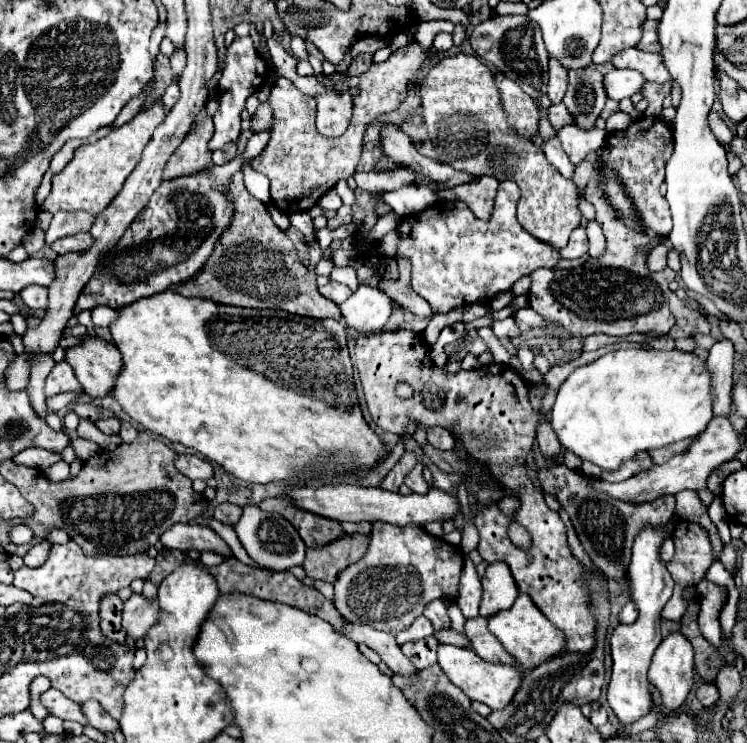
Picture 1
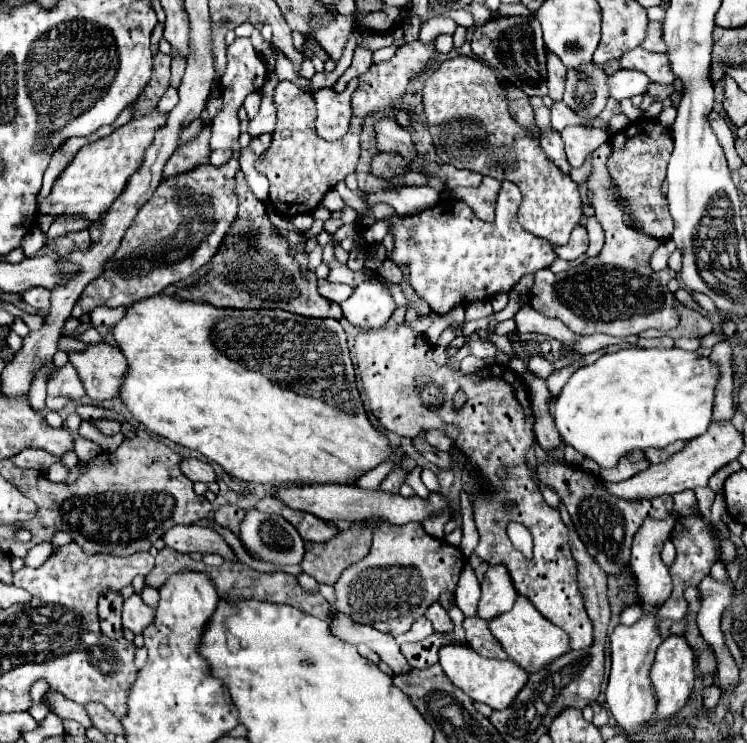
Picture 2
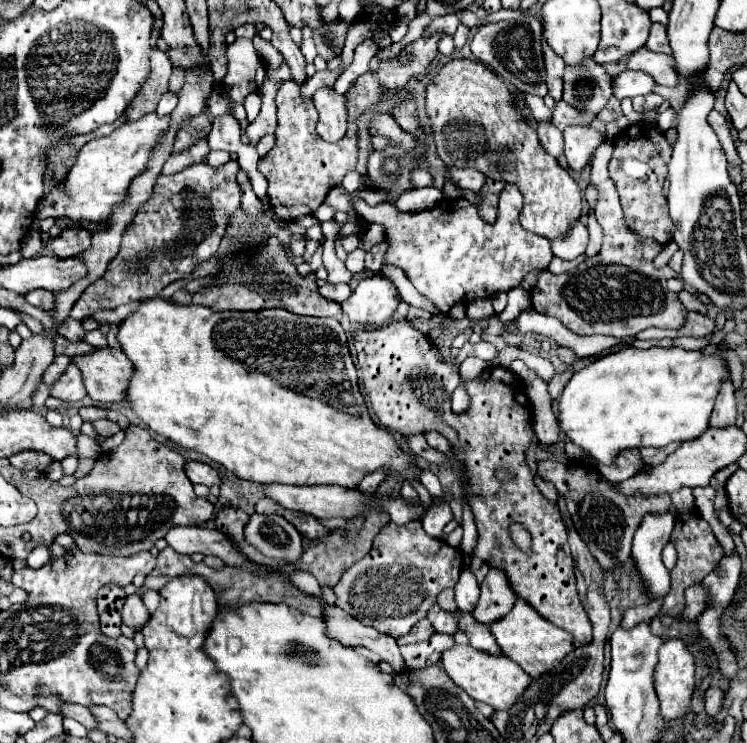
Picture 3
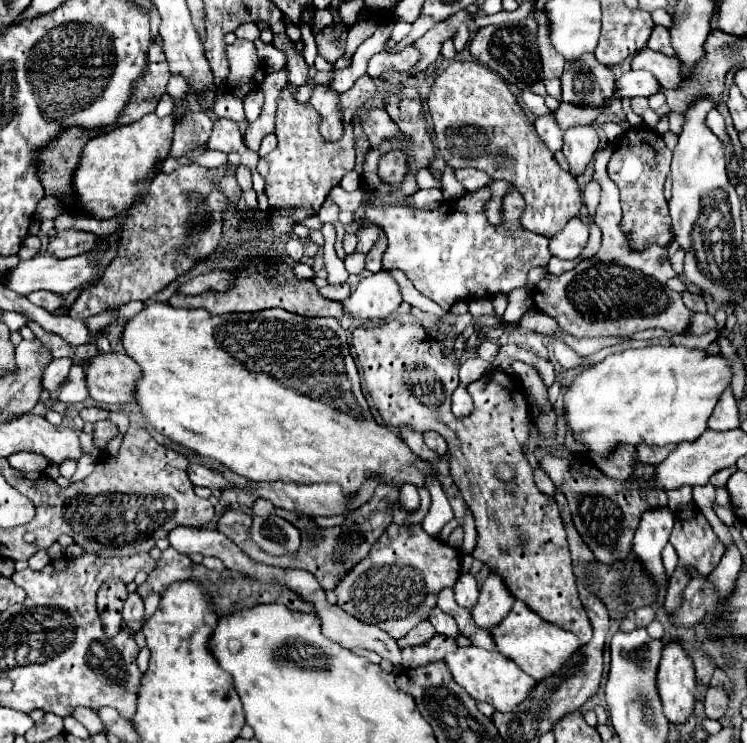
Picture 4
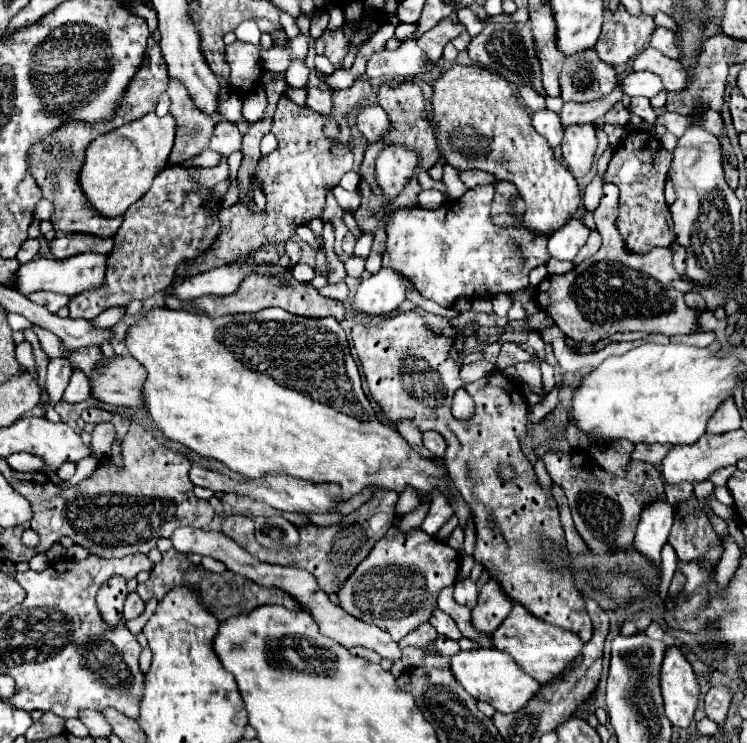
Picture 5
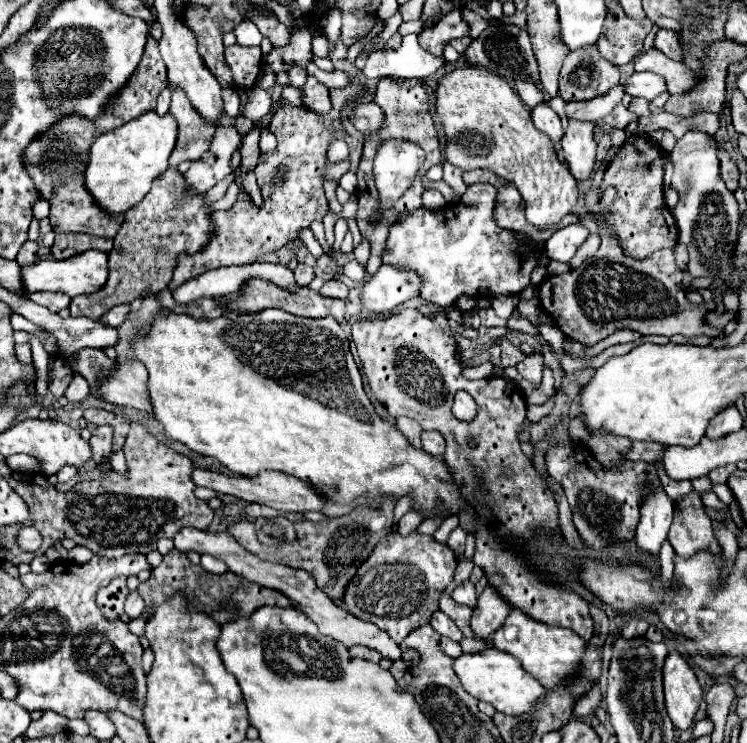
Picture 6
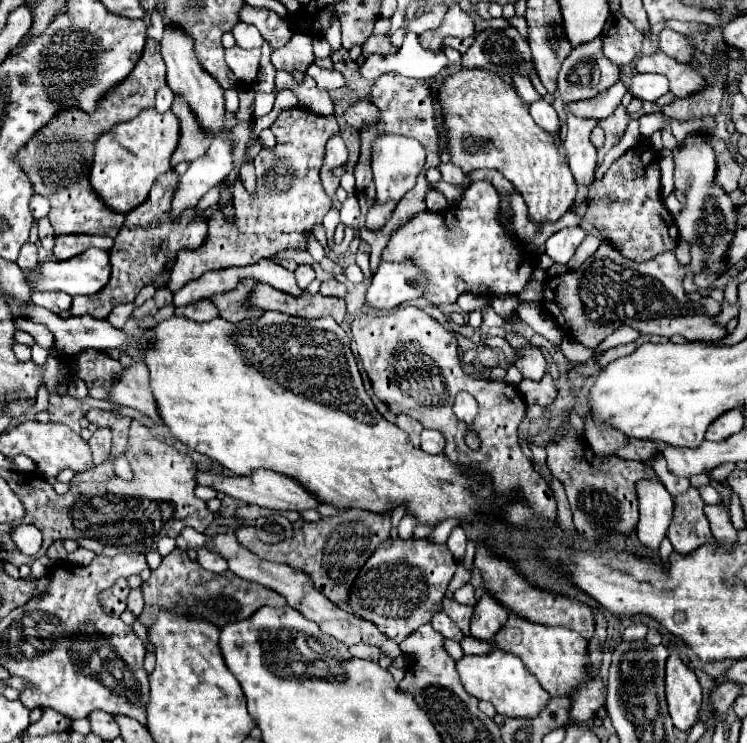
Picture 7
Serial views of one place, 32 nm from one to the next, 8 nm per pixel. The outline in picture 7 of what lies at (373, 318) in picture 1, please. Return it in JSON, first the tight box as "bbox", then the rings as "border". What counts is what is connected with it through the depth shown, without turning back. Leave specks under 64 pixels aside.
{"bbox":[366,262,428,310],"border":[[[382,262],[366,292],[366,304],[372,308],[390,310],[402,302],[424,296],[426,288],[428,276],[416,262]]]}

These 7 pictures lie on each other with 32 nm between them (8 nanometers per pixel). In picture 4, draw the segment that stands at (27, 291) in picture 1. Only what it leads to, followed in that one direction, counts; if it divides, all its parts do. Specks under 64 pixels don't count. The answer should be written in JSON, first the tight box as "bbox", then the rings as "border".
{"bbox":[28,290,64,312],"border":[[[38,290],[38,292],[32,292],[28,296],[28,300],[32,304],[38,304],[42,308],[46,308],[48,312],[56,312],[58,308],[62,308],[64,304],[64,298],[60,294],[52,294],[52,292],[46,292],[46,290]]]}

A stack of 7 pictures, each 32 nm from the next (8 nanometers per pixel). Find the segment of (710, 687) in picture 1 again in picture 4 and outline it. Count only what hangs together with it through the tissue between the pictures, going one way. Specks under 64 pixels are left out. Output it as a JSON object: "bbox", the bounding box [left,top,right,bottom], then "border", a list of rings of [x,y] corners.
{"bbox":[704,686,728,720],"border":[[[722,686],[716,688],[708,688],[706,698],[704,698],[704,706],[706,706],[706,716],[712,720],[722,720],[728,708],[728,692]]]}

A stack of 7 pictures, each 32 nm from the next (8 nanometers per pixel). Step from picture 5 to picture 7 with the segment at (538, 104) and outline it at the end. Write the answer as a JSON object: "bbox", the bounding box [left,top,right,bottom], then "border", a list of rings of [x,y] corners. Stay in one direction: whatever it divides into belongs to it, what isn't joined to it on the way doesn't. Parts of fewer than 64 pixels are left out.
{"bbox":[510,74,540,104],"border":[[[512,74],[510,78],[512,78],[512,82],[514,82],[516,92],[524,98],[524,102],[530,104],[530,102],[534,102],[534,100],[540,98],[540,94],[534,90],[534,86],[530,84],[530,80],[528,80],[524,74]]]}

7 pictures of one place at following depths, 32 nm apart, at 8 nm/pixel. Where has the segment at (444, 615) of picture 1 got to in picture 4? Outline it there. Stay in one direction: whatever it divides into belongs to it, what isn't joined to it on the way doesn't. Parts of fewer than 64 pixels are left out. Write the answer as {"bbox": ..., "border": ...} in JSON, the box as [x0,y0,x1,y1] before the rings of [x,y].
{"bbox":[428,606,458,638],"border":[[[438,606],[432,610],[432,616],[428,618],[430,624],[436,628],[438,634],[444,634],[444,636],[450,636],[450,638],[458,638],[458,626],[456,626],[456,620],[448,614],[444,614]]]}

